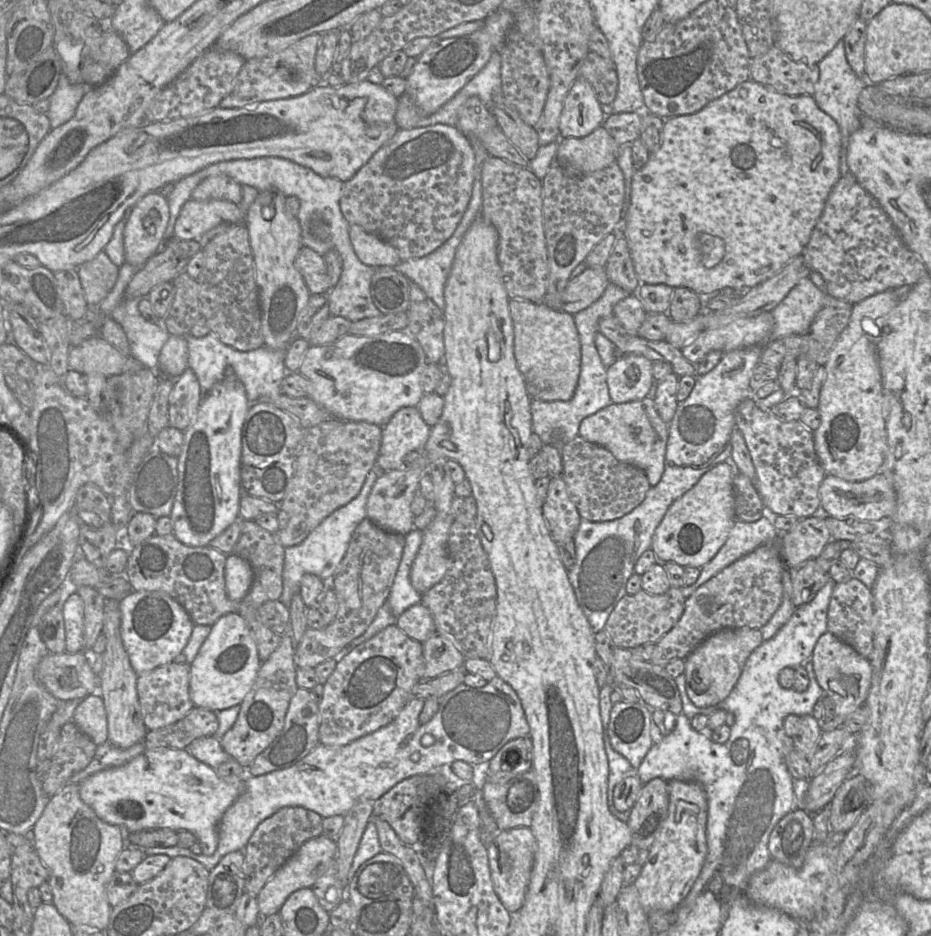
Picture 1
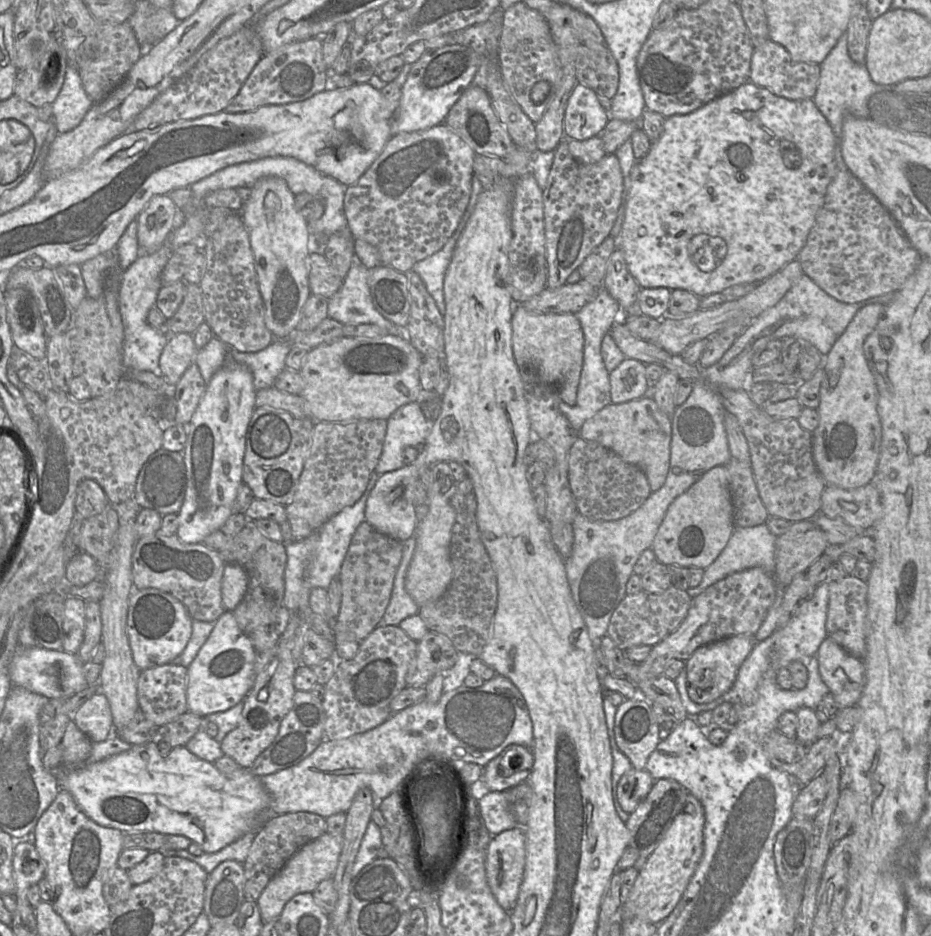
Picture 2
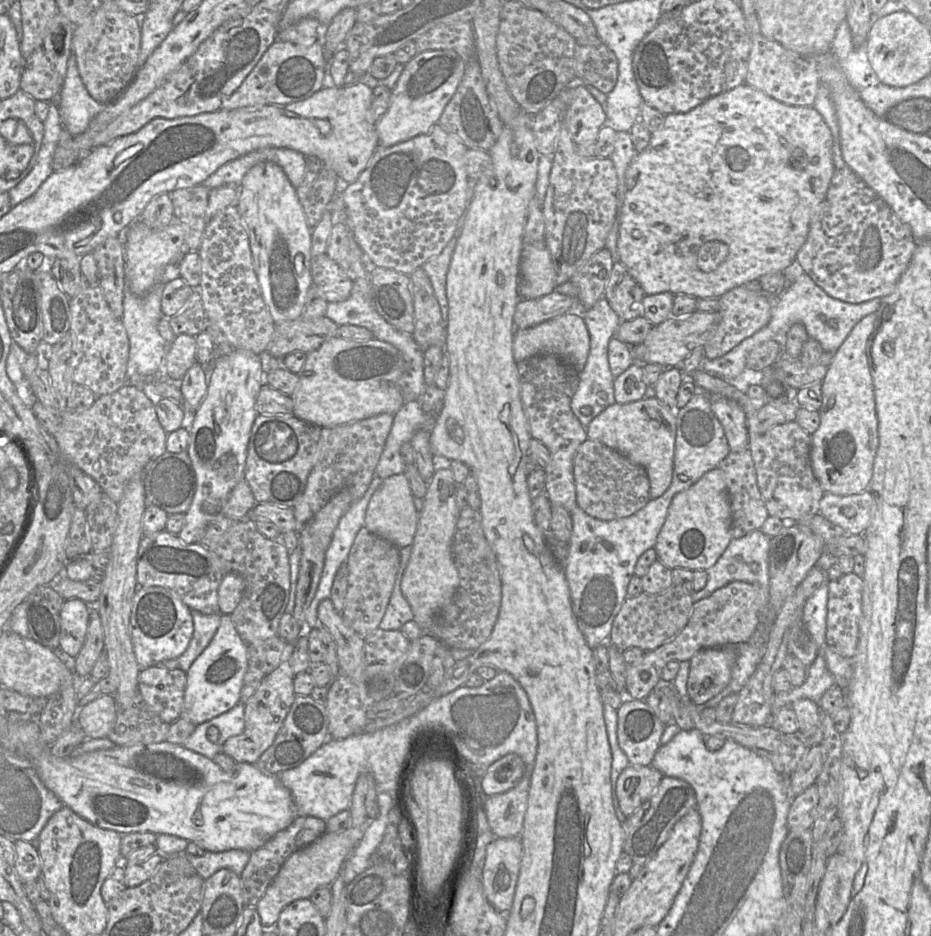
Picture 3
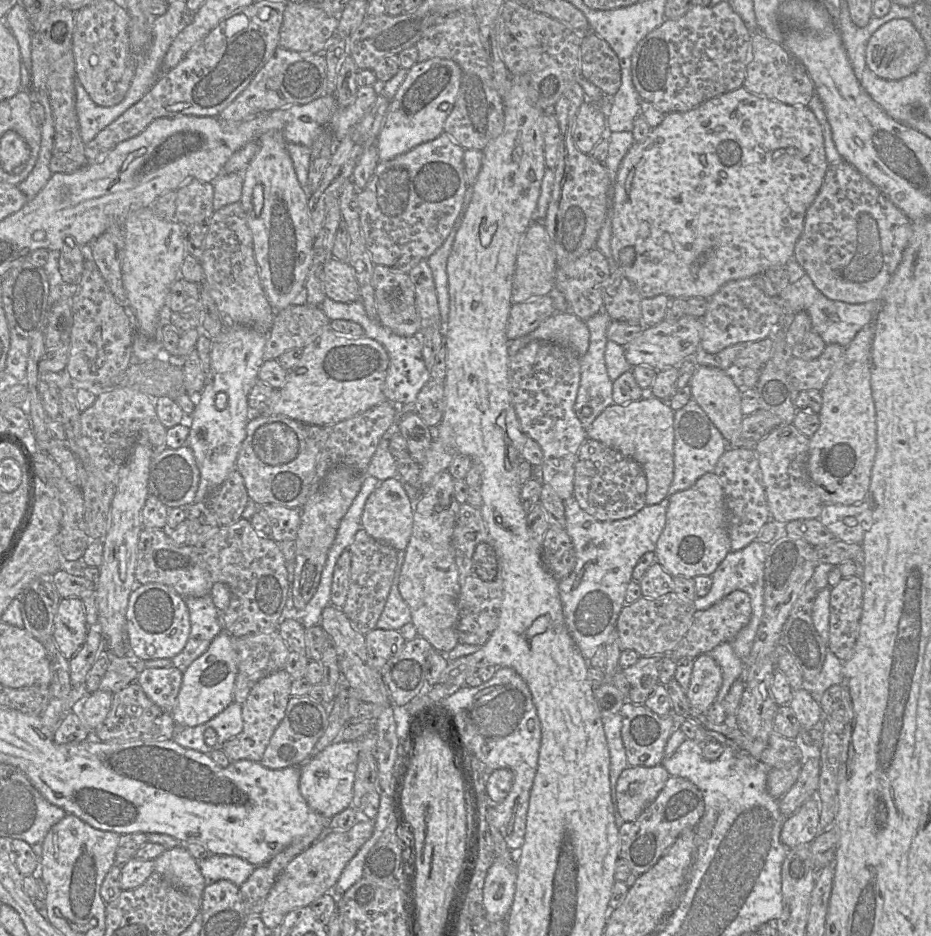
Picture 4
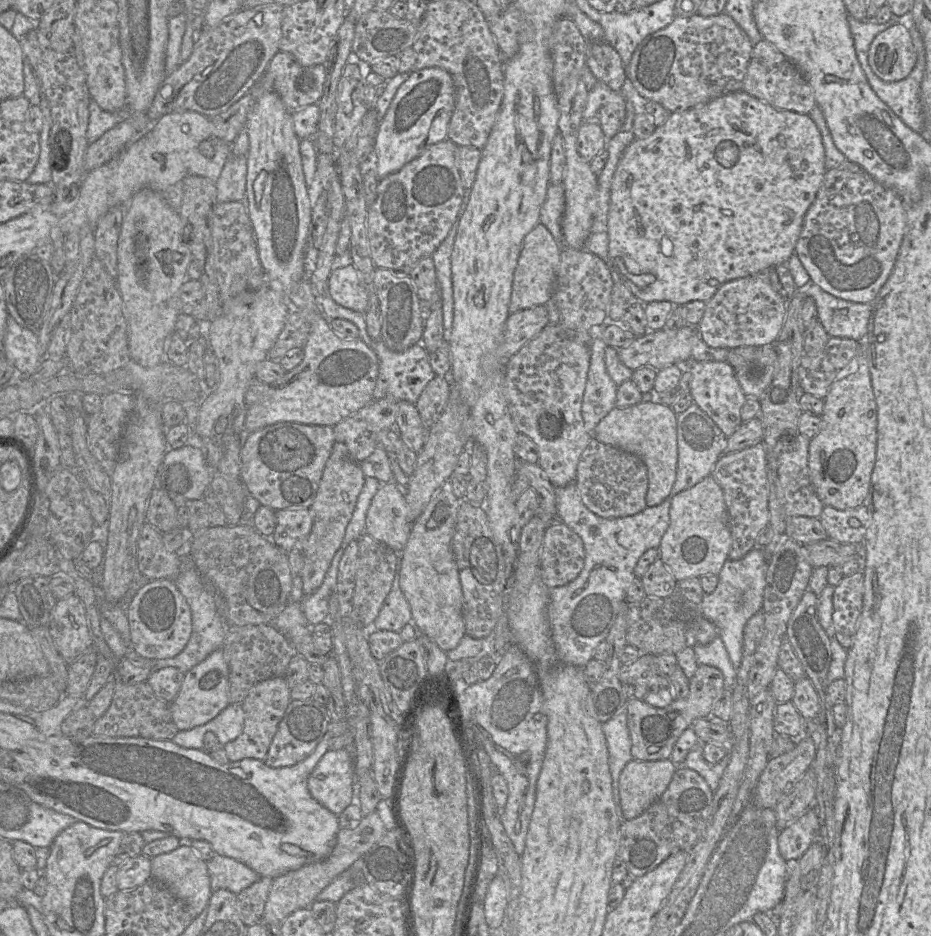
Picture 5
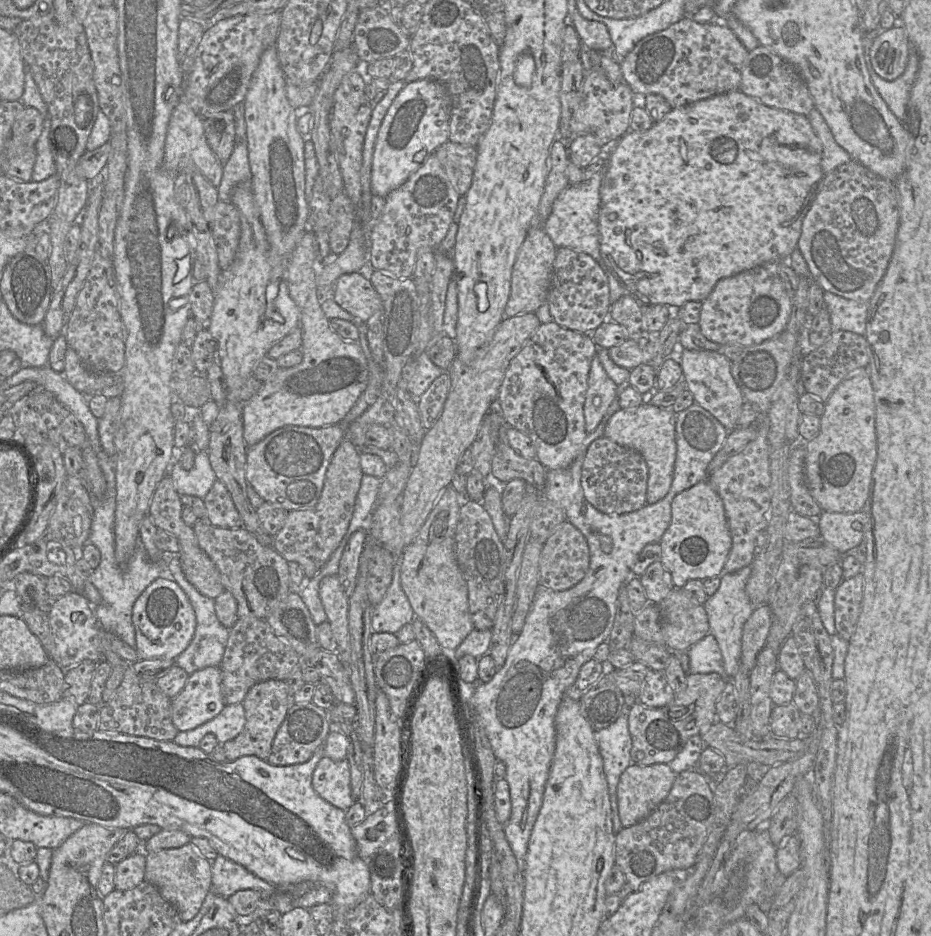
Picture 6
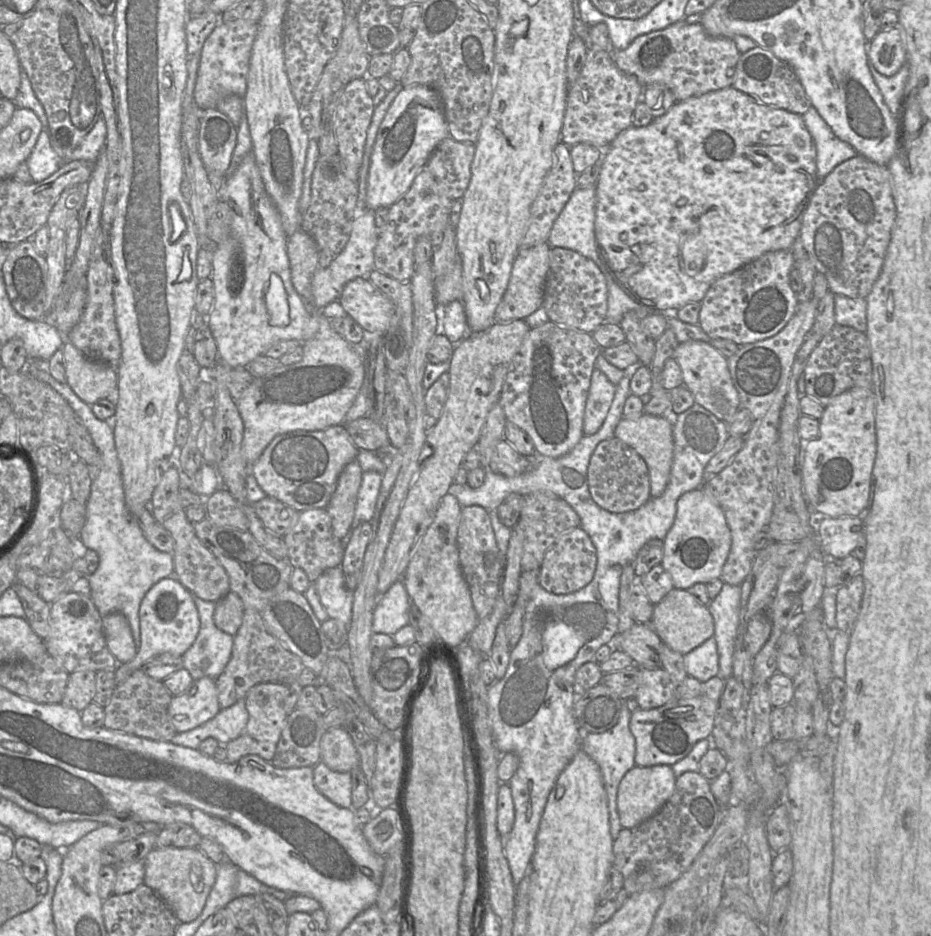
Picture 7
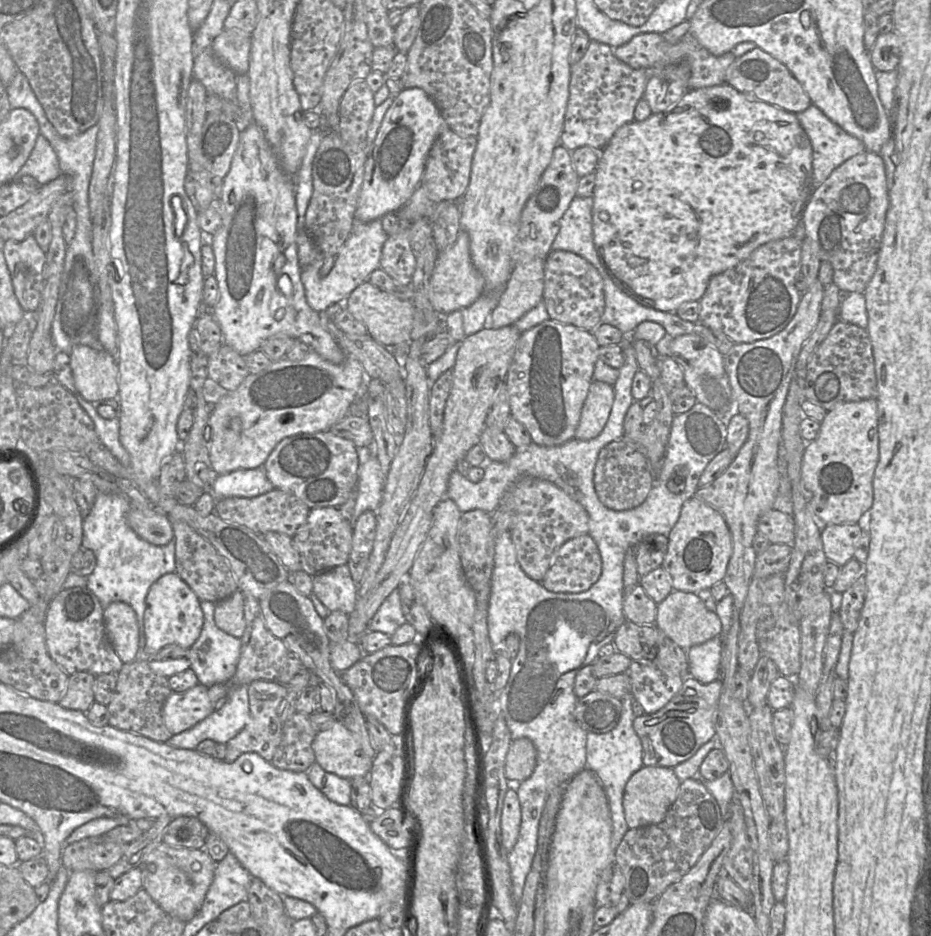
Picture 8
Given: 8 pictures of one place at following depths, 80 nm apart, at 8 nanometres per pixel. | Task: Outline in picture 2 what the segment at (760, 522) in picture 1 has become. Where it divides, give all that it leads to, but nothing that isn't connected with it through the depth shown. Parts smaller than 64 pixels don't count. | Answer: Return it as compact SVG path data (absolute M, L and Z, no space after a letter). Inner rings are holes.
M766 523L751 526L735 526L726 546L717 558L704 569L703 578L698 586L689 587L686 592L692 598L702 593L707 587L725 578L729 574L739 572L752 567L760 567L775 577L775 540L776 537L769 530Z

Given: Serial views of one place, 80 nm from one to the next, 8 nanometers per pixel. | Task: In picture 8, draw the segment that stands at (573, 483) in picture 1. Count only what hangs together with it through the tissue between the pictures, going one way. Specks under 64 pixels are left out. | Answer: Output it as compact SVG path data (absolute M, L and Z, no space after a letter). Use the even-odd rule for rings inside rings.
M626 438L610 442L598 454L593 475L594 488L601 503L611 510L622 511L639 506L652 489L654 479L648 459Z

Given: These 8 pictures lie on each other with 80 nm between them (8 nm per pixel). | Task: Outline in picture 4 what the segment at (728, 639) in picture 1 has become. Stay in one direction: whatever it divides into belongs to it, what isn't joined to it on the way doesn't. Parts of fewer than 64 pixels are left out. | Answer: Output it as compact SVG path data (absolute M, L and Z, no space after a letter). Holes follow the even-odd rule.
M707 653L693 661L687 698L697 710L705 713L715 701L722 686L722 672L718 663Z

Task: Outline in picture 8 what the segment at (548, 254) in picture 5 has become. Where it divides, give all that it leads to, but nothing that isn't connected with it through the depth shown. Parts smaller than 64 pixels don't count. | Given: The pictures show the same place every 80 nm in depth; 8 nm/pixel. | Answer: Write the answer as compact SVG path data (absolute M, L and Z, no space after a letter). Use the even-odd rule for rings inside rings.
M533 259L515 265L507 284L499 293L499 302L489 318L489 326L513 325L543 301L545 259Z

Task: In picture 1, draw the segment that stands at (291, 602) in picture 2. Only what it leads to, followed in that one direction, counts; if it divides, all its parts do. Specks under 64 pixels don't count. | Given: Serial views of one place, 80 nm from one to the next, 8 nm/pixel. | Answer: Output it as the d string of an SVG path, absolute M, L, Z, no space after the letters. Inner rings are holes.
M376 464L368 473L361 491L354 499L327 516L303 542L285 548L285 560L282 572L283 591L279 600L287 608L289 608L293 596L296 593L300 593L301 579L304 574L318 576L325 584L326 590L329 587L333 588L334 575L348 550L352 534L361 521L367 517L367 499L380 474L379 467Z

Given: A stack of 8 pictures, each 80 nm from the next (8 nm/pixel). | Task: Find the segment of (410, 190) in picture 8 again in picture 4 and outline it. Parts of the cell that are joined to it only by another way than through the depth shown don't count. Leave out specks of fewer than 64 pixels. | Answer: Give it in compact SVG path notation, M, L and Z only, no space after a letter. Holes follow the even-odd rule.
M445 58L417 62L398 88L376 139L380 161L390 160L414 147L434 140L444 132L444 123L458 97L462 71L457 63Z

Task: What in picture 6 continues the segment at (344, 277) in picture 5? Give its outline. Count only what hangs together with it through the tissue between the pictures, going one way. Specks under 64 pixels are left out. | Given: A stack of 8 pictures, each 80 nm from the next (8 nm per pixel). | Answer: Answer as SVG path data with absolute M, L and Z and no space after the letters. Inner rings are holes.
M353 272L340 276L331 297L341 308L362 322L382 310L382 301L366 272Z

